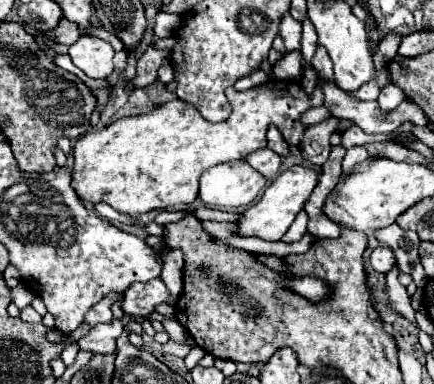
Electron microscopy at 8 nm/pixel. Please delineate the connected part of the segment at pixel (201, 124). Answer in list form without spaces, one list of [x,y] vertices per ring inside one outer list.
[[[274,80],[244,92],[236,92],[233,87],[226,89],[226,97],[232,106],[232,114],[228,120],[212,124],[194,110],[188,102],[182,102],[180,98],[170,100],[162,104],[160,108],[154,108],[148,114],[142,116],[128,116],[120,118],[106,126],[106,130],[88,132],[82,136],[74,146],[74,170],[72,170],[72,188],[78,192],[78,196],[86,202],[106,202],[114,210],[122,214],[142,214],[148,210],[164,210],[168,206],[176,204],[190,204],[198,198],[198,178],[204,170],[230,160],[242,160],[250,152],[266,146],[266,130],[268,126],[276,126],[286,142],[294,148],[300,146],[300,140],[306,132],[306,126],[302,124],[302,114],[308,108],[324,106],[322,88],[316,86],[312,96],[304,92],[304,88],[294,80]]]

